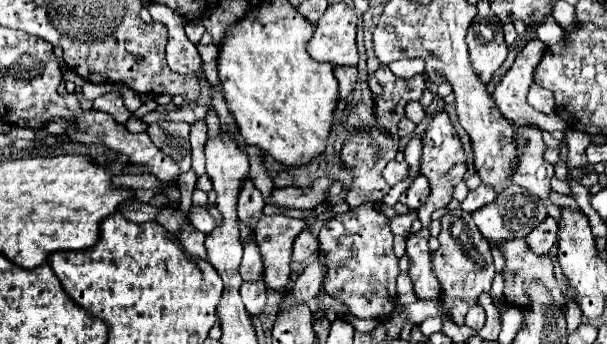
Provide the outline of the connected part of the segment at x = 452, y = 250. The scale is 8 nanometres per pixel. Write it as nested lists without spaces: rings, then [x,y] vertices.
[[[459,208],[441,218],[441,232],[437,238],[439,250],[433,252],[433,272],[441,282],[441,306],[455,324],[465,324],[467,308],[475,304],[481,292],[491,290],[491,280],[495,276],[491,250],[487,240],[481,240],[481,232],[477,232],[471,214]]]

